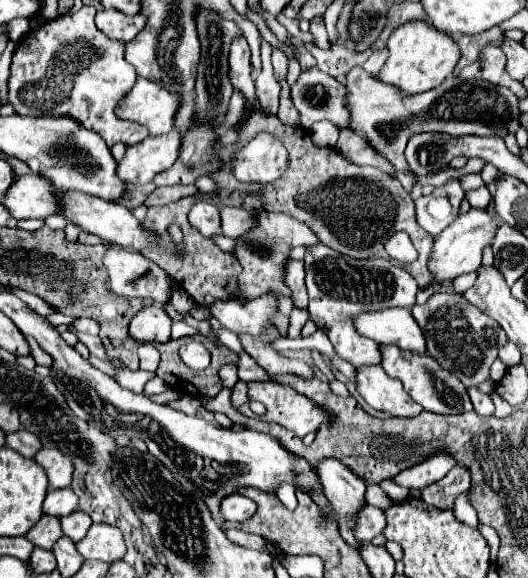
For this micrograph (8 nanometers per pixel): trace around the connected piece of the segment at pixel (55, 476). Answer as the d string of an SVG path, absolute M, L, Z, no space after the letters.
M41 448L35 456L37 464L41 464L47 472L49 484L53 488L67 488L73 480L73 462L59 450Z

